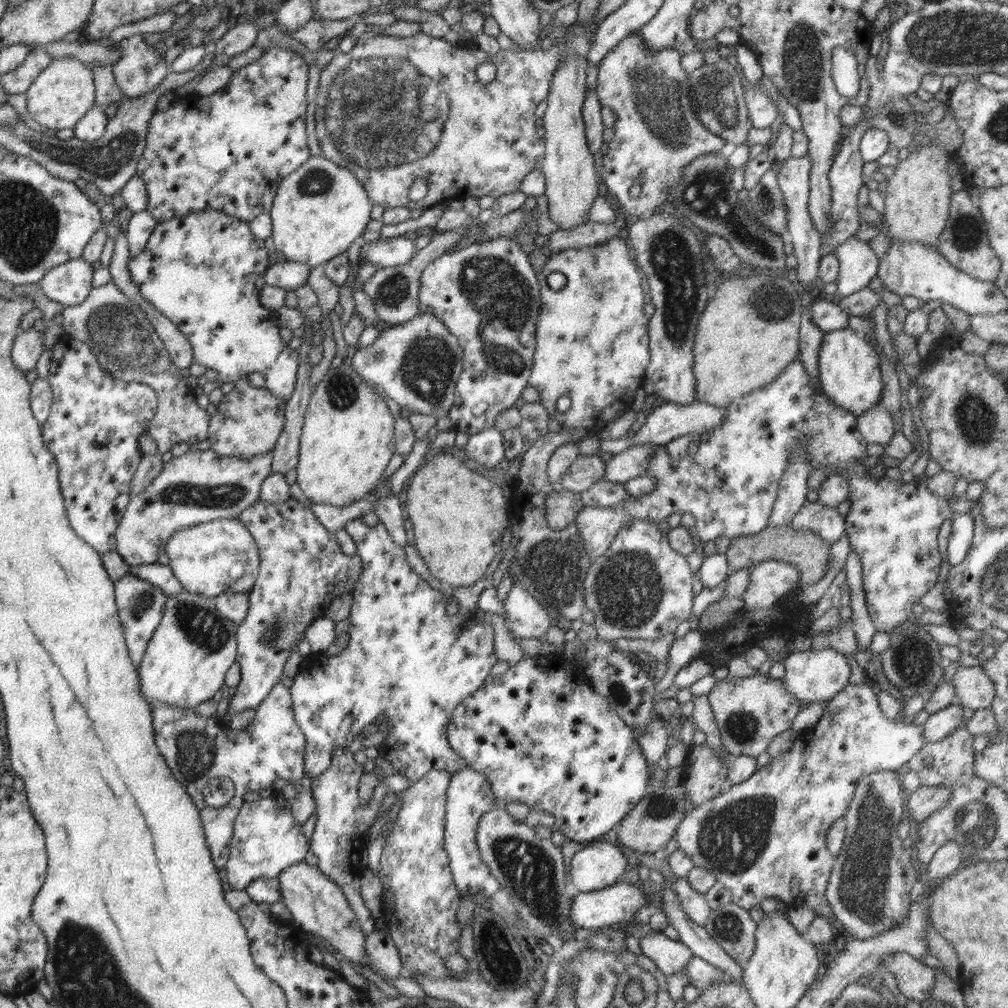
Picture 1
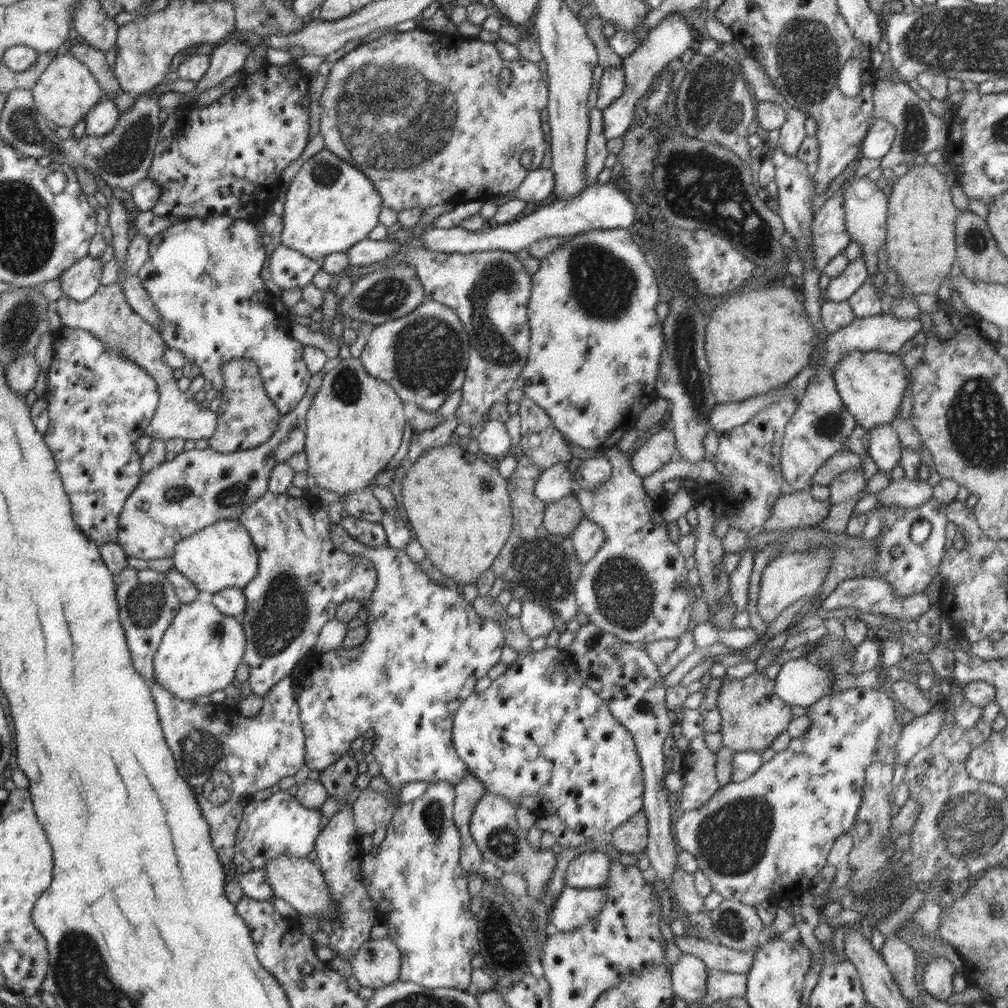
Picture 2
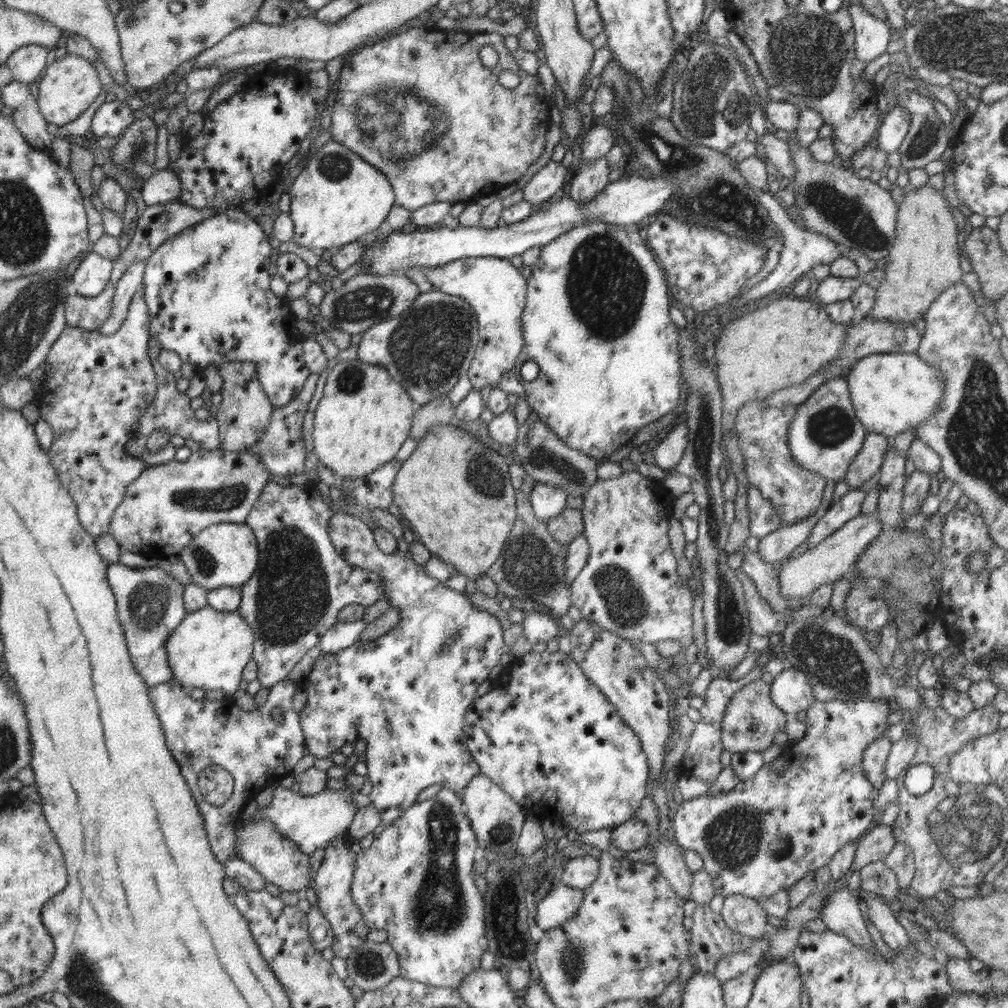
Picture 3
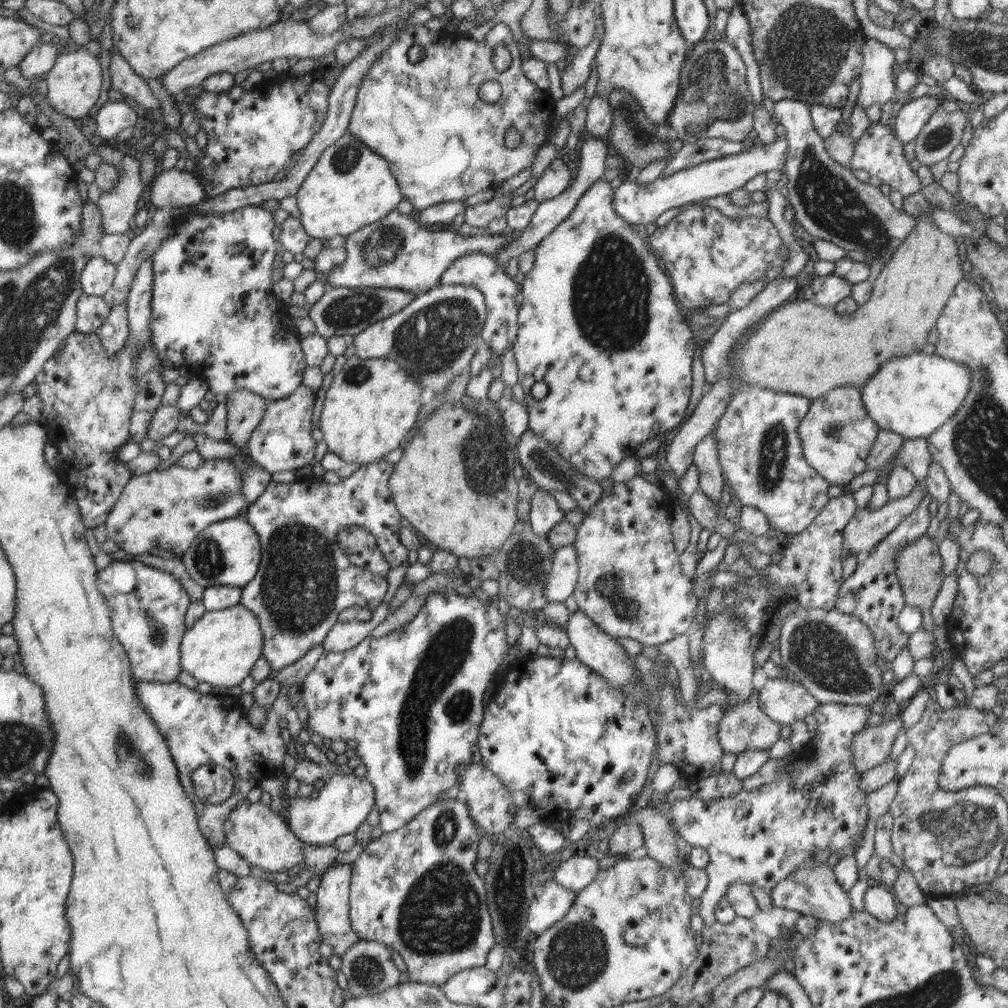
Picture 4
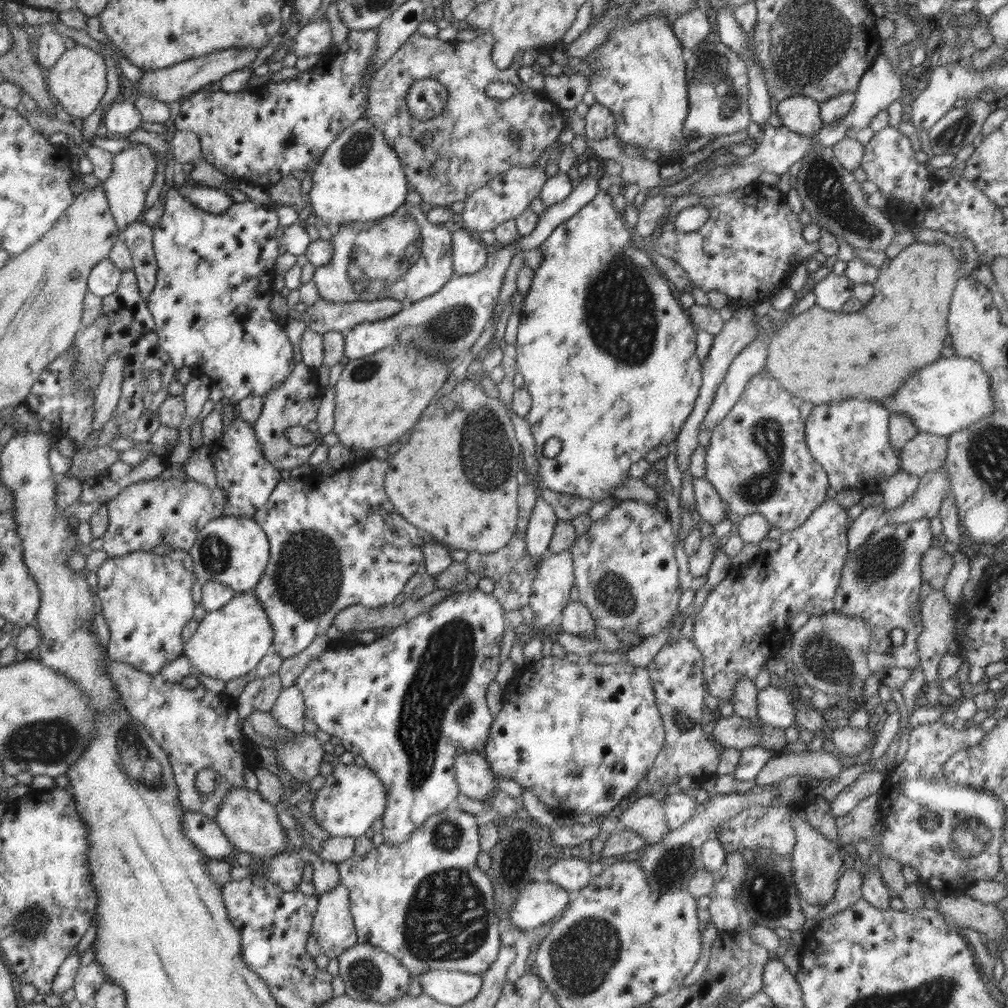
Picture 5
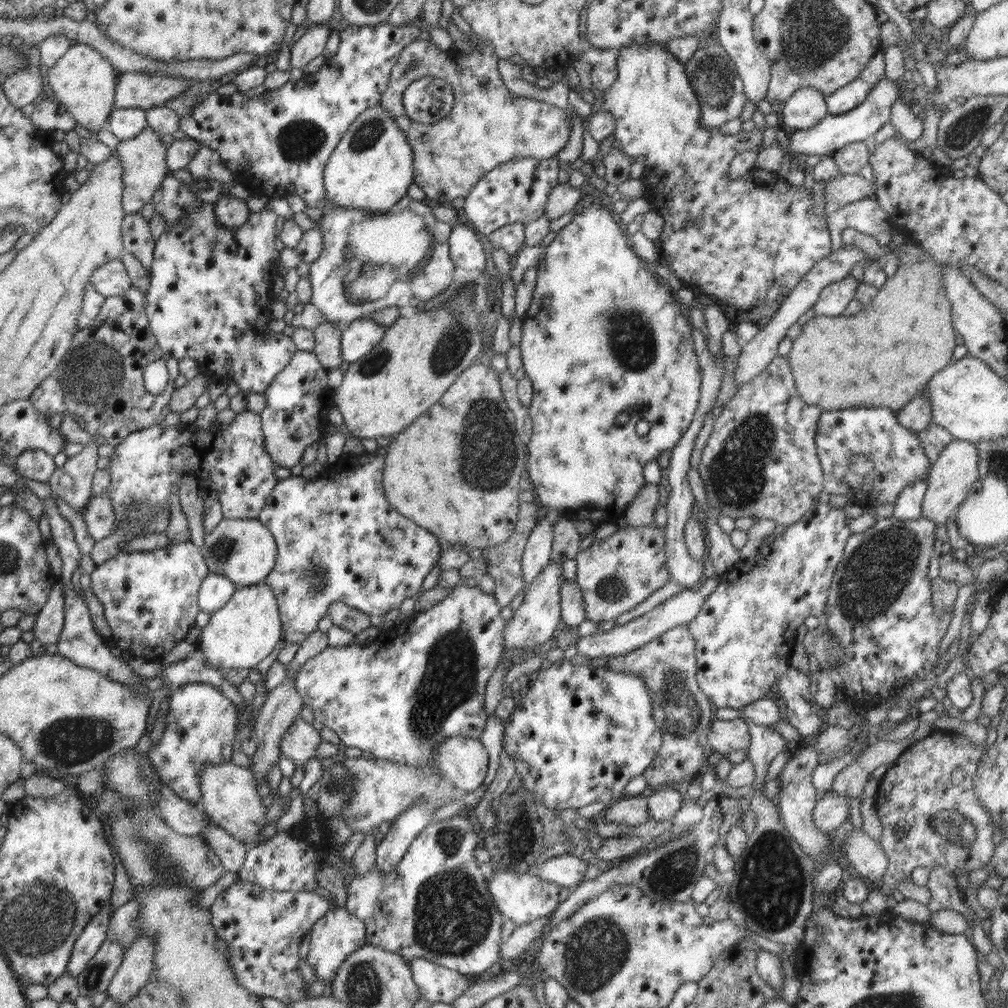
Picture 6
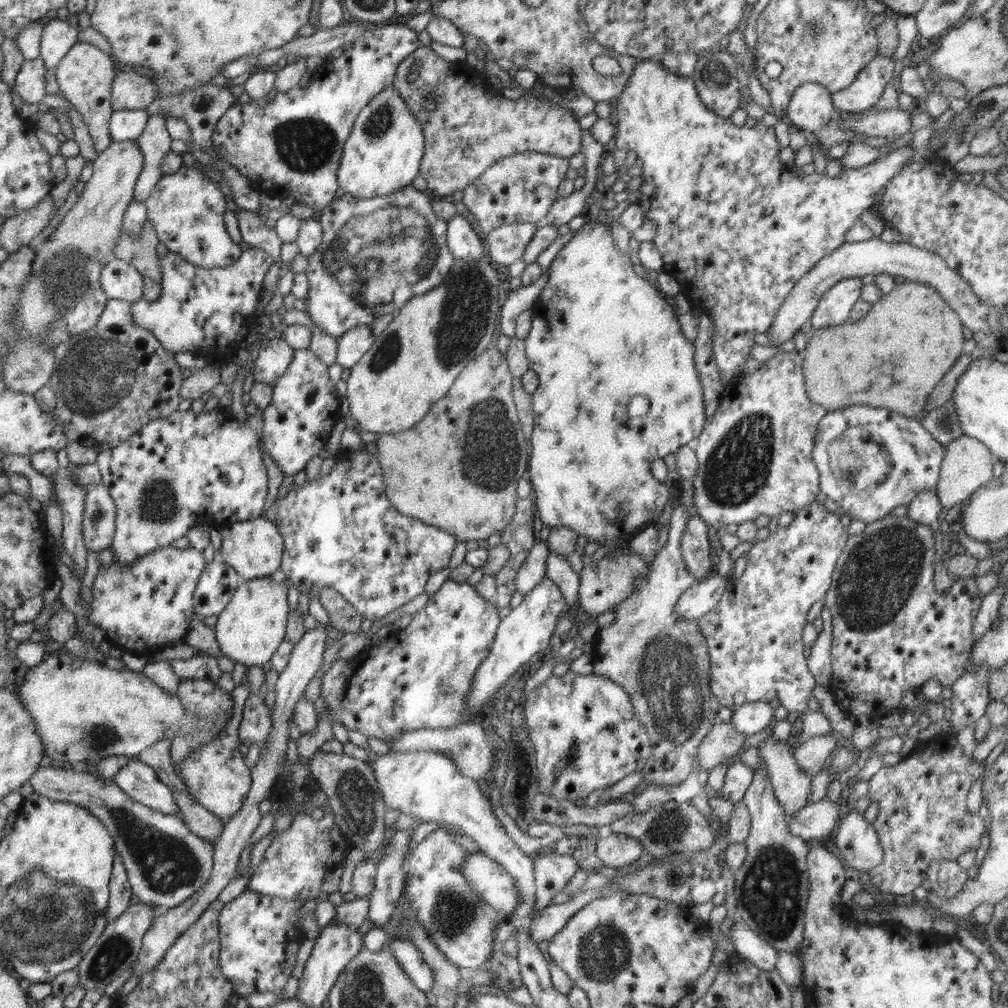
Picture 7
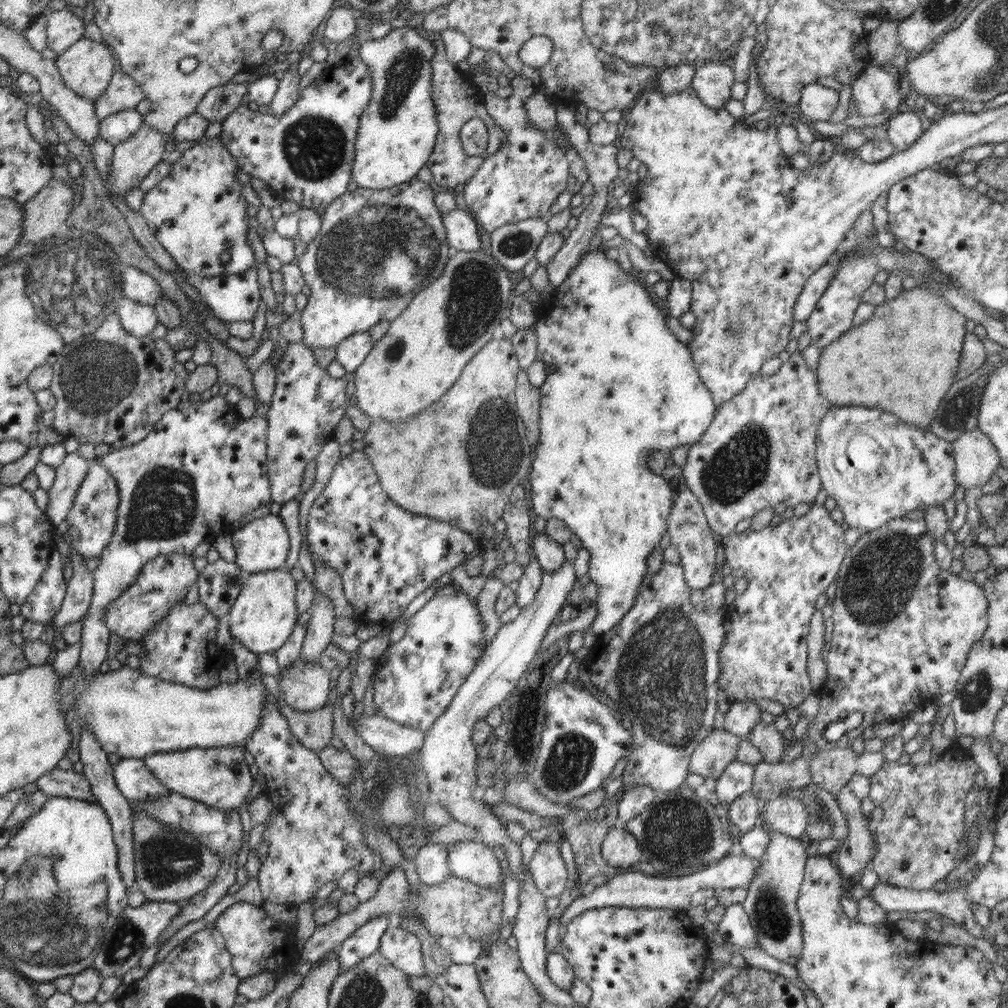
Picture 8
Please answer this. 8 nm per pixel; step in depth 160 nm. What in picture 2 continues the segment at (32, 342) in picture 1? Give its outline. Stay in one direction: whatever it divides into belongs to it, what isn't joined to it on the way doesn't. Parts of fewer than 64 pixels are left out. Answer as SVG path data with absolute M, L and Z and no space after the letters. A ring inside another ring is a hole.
M20 354L4 370L9 387L24 398L34 388L38 372L41 370L34 356L34 354Z

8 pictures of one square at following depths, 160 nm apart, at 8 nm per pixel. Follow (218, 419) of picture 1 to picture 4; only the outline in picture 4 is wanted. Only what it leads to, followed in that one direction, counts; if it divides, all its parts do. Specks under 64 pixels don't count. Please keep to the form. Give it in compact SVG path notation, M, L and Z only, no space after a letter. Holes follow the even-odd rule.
M246 389L227 394L227 433L225 441L243 447L249 441L252 431L260 424L268 402Z

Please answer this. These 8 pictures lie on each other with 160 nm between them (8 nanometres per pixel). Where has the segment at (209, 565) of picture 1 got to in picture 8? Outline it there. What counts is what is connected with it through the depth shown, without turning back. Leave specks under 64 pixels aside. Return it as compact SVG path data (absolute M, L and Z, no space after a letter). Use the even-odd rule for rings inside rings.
M276 509L265 516L251 520L238 530L232 530L231 537L236 551L235 564L243 570L244 575L284 567L290 550L290 539Z

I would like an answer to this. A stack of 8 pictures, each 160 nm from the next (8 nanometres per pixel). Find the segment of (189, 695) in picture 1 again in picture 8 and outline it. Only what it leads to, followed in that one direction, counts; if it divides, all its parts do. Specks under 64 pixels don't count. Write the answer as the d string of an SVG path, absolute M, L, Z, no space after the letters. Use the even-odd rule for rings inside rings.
M281 568L274 571L247 574L230 614L230 635L256 655L274 653L290 637L298 622L296 609L297 582L290 571Z

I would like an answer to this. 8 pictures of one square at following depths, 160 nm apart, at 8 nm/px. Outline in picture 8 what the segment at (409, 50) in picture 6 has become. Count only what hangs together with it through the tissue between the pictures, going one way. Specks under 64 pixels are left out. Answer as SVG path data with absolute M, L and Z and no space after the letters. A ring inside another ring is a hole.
M434 56L430 61L430 66L434 107L436 107L436 115L438 115L438 136L436 136L434 152L430 154L430 158L425 165L432 172L431 183L434 187L446 192L447 190L452 191L458 184L466 184L480 168L484 157L494 155L502 147L505 134L502 134L502 130L494 124L494 120L486 113L483 102L484 93L474 84L471 76L466 73L464 68L453 67L446 58L438 56ZM472 118L479 118L484 121L488 129L488 148L486 148L485 155L479 157L467 156L459 139L462 127Z

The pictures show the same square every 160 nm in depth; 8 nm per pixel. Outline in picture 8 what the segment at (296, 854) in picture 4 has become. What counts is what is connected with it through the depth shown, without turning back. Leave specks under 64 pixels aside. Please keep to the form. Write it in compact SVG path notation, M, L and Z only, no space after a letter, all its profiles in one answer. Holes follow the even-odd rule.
M222 745L156 752L145 756L142 760L156 780L171 792L220 810L237 810L245 802L252 783L255 782L244 759L244 753L244 747L240 745Z

